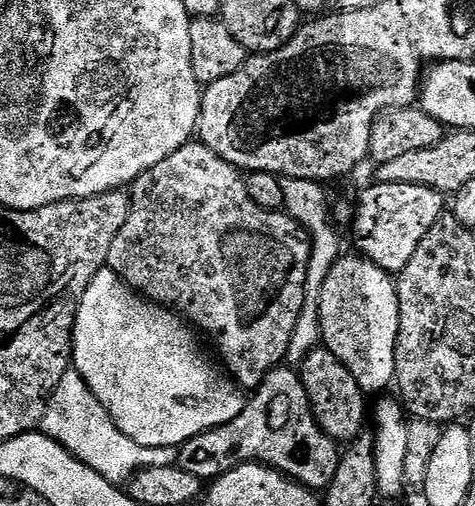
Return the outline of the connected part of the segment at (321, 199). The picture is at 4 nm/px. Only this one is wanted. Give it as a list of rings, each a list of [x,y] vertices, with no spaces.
[[[285,178],[283,183],[283,204],[286,213],[291,219],[298,222],[308,234],[311,235],[311,259],[309,260],[309,272],[307,273],[307,295],[303,311],[299,314],[297,328],[293,328],[293,340],[287,349],[286,361],[291,364],[301,364],[307,358],[310,350],[320,345],[321,335],[319,332],[319,297],[321,296],[321,284],[325,284],[325,276],[333,268],[333,264],[341,256],[339,250],[339,234],[331,227],[333,214],[327,210],[327,194],[324,183],[305,180],[304,178]]]

